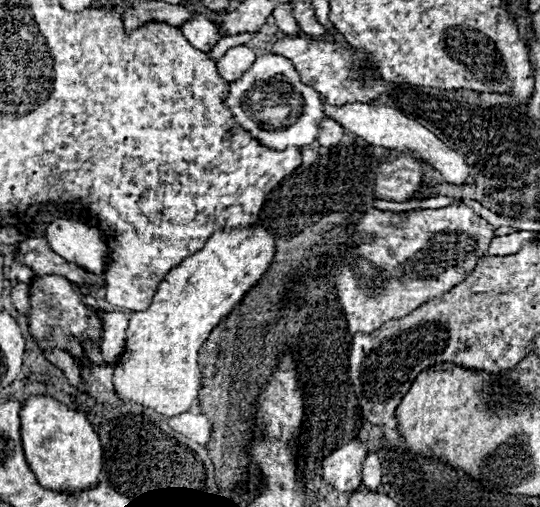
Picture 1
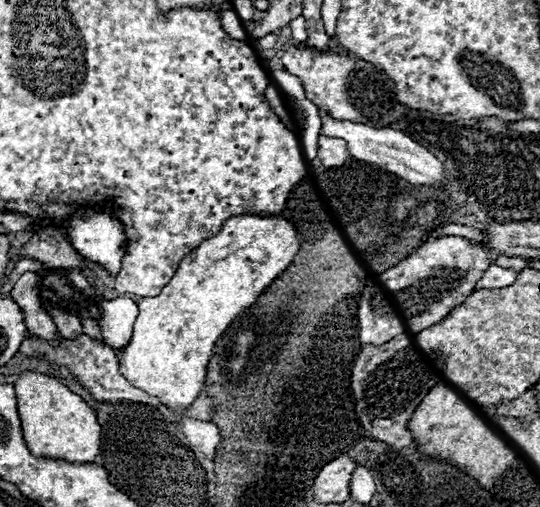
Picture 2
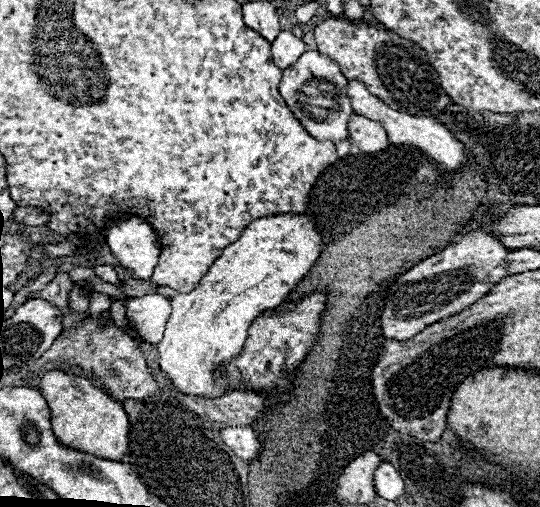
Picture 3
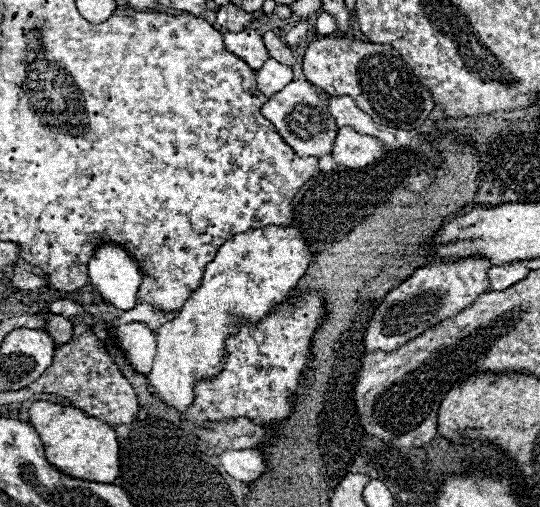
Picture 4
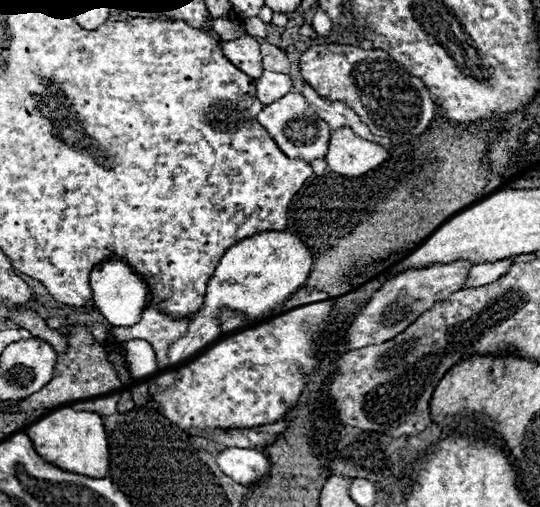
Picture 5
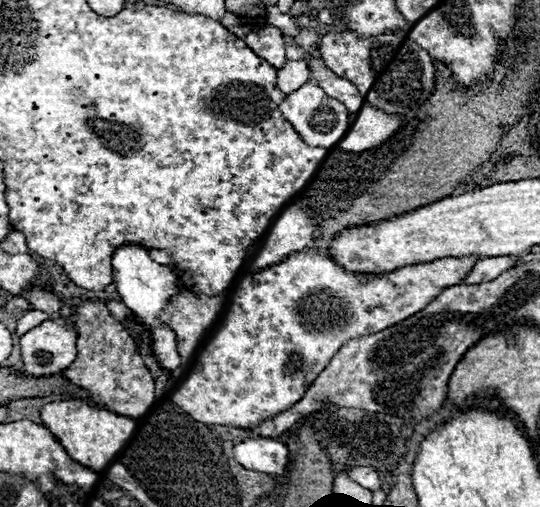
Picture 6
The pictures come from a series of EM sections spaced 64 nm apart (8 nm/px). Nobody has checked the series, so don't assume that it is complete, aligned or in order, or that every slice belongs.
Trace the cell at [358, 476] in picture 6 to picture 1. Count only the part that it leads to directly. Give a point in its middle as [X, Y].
[371, 469]

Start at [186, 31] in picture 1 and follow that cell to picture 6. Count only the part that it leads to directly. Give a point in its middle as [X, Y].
[265, 41]

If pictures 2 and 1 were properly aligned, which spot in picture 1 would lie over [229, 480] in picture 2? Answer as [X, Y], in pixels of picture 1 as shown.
[232, 467]

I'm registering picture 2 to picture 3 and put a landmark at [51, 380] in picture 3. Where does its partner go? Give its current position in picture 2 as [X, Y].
[21, 380]

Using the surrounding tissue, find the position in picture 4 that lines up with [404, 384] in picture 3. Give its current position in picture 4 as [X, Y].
[391, 399]

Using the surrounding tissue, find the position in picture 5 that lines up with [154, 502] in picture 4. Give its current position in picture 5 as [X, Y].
[143, 498]

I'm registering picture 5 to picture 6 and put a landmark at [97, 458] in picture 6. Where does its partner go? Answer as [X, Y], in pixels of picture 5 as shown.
[65, 454]

